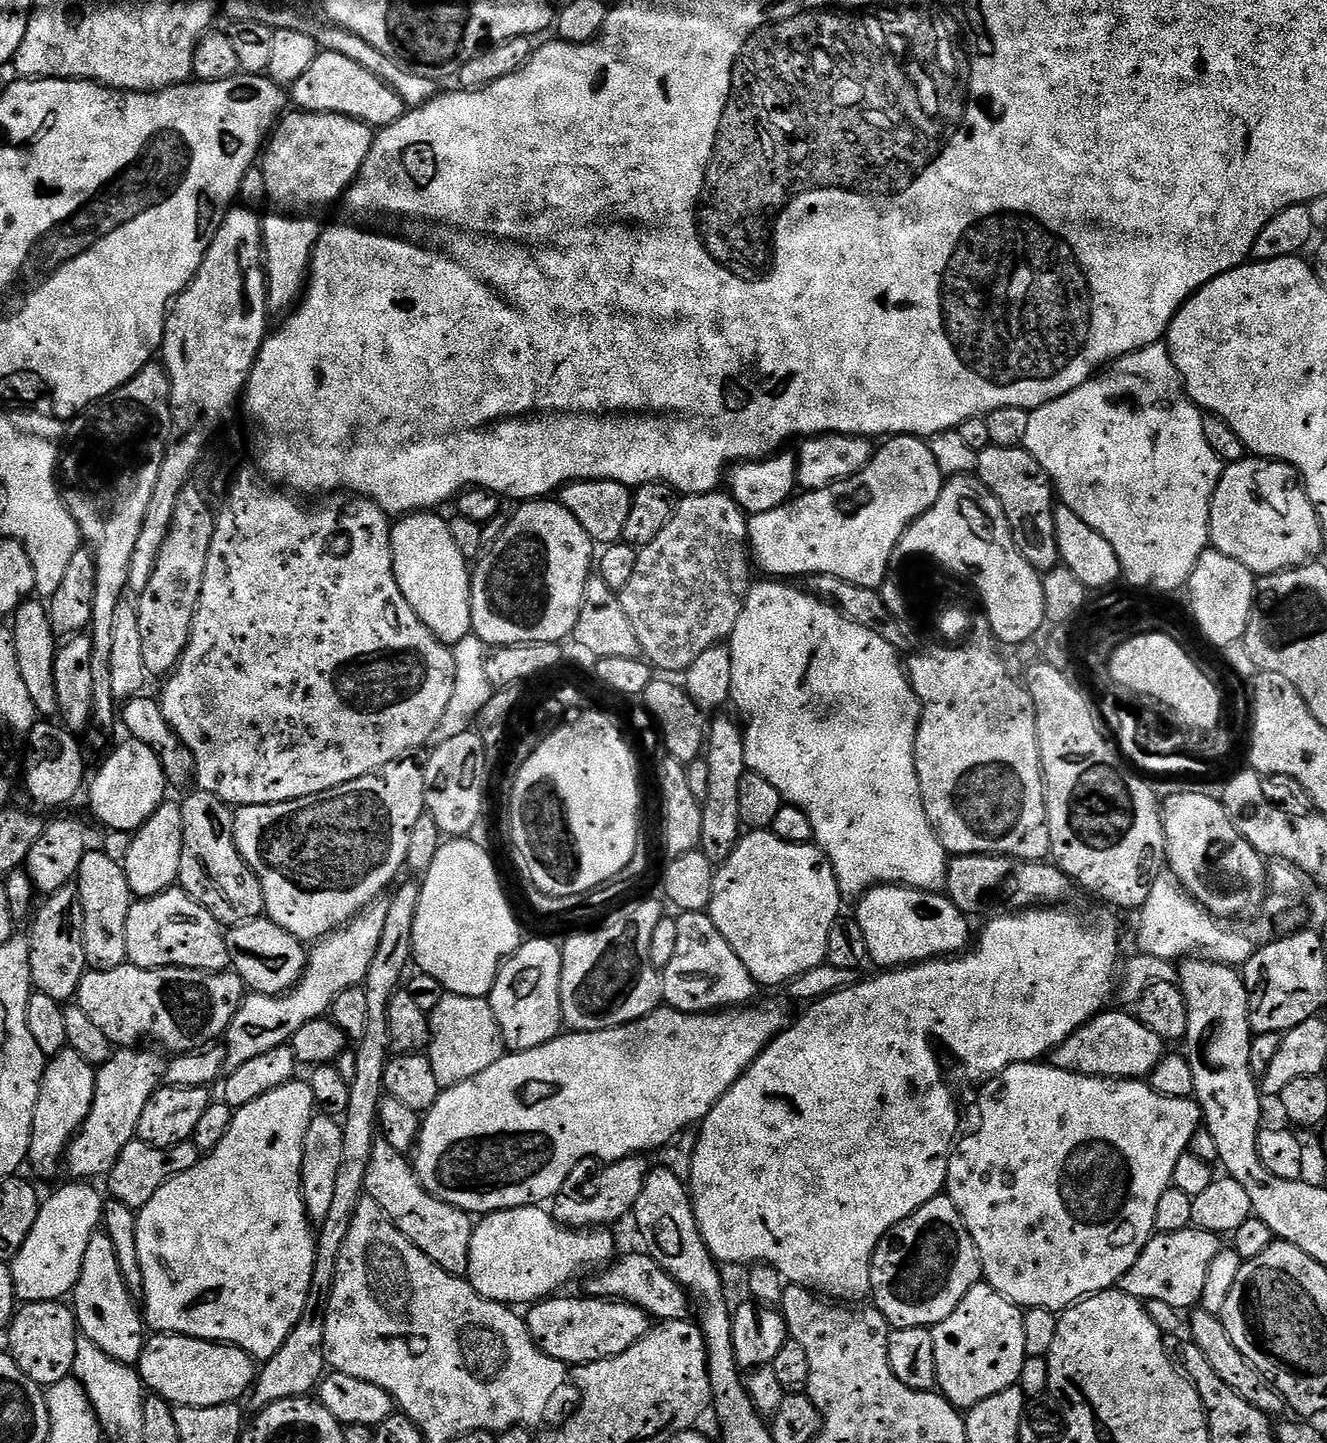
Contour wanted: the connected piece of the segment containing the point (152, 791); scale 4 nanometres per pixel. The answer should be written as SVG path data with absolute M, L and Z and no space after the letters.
M131 738L125 739L125 744L120 744L104 760L104 765L100 768L100 773L96 777L91 777L90 783L86 788L88 800L92 803L92 812L105 824L105 829L113 832L131 832L135 833L137 828L149 820L158 810L160 804L165 803L166 796L164 791L169 791L170 785L164 777L164 767L160 759L142 742Z

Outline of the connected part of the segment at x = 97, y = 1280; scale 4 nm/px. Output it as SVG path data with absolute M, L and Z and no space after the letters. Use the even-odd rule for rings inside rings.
M98 1230L86 1246L86 1258L82 1260L82 1274L74 1289L76 1323L83 1337L88 1338L120 1363L139 1365L146 1339L146 1316L132 1296L118 1264L118 1250L110 1242L107 1232Z

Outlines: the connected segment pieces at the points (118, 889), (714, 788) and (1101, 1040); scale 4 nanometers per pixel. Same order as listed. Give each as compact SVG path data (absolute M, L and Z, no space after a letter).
M89 850L82 858L78 887L84 911L84 941L88 967L98 970L117 968L128 960L126 922L134 903L123 863L110 858L102 850Z
M728 716L718 717L713 724L711 721L706 732L706 759L710 766L710 790L706 790L706 798L702 801L704 817L699 851L704 852L713 865L719 866L730 858L745 827L740 805L742 778L748 771L744 728L736 725Z
M1101 1010L1092 1019L1087 1020L1079 1030L1070 1034L1066 1042L1062 1042L1050 1053L1050 1063L1053 1068L1061 1068L1067 1072L1077 1072L1083 1076L1106 1076L1114 1080L1138 1080L1151 1077L1152 1071L1159 1066L1166 1055L1166 1041L1158 1038L1150 1026L1142 1026L1131 1011L1108 1012Z

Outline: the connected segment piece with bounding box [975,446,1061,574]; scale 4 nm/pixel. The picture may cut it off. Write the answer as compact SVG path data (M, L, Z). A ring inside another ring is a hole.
M1023 446L997 448L979 452L975 475L979 483L999 498L1000 505L1012 527L1016 549L1023 554L1036 571L1043 574L1061 563L1056 531L1054 530L1054 488L1038 462Z

